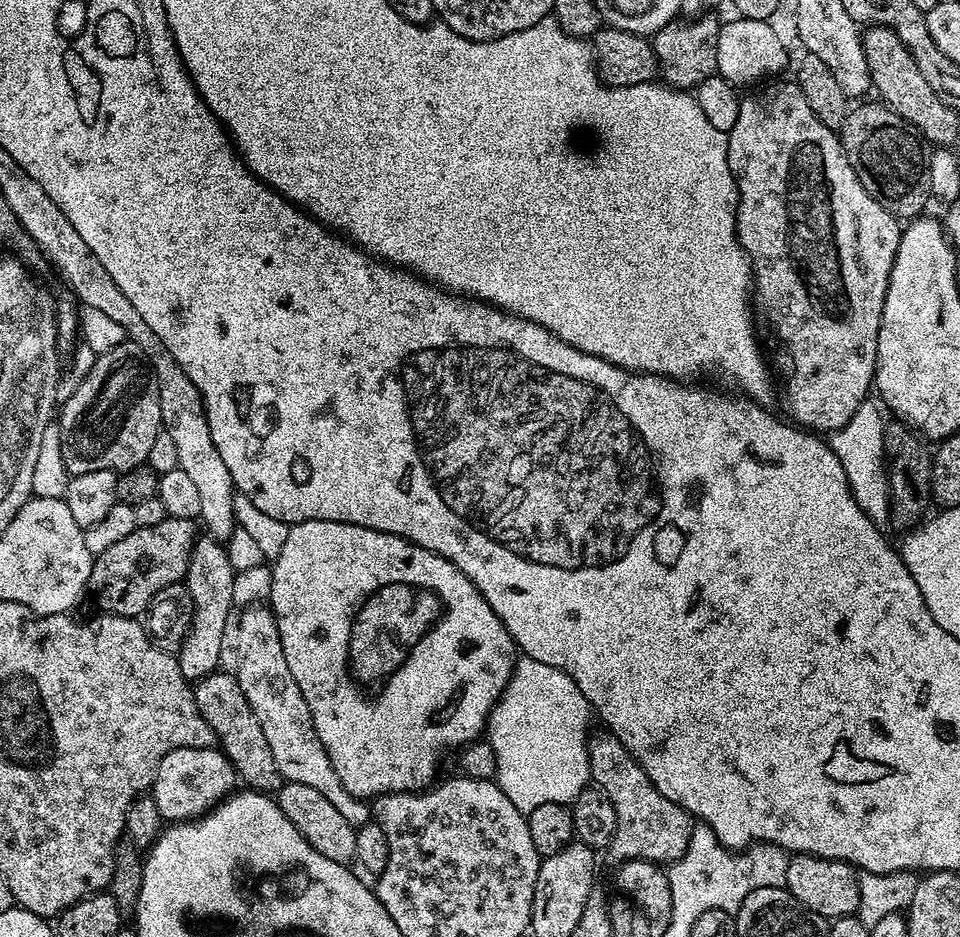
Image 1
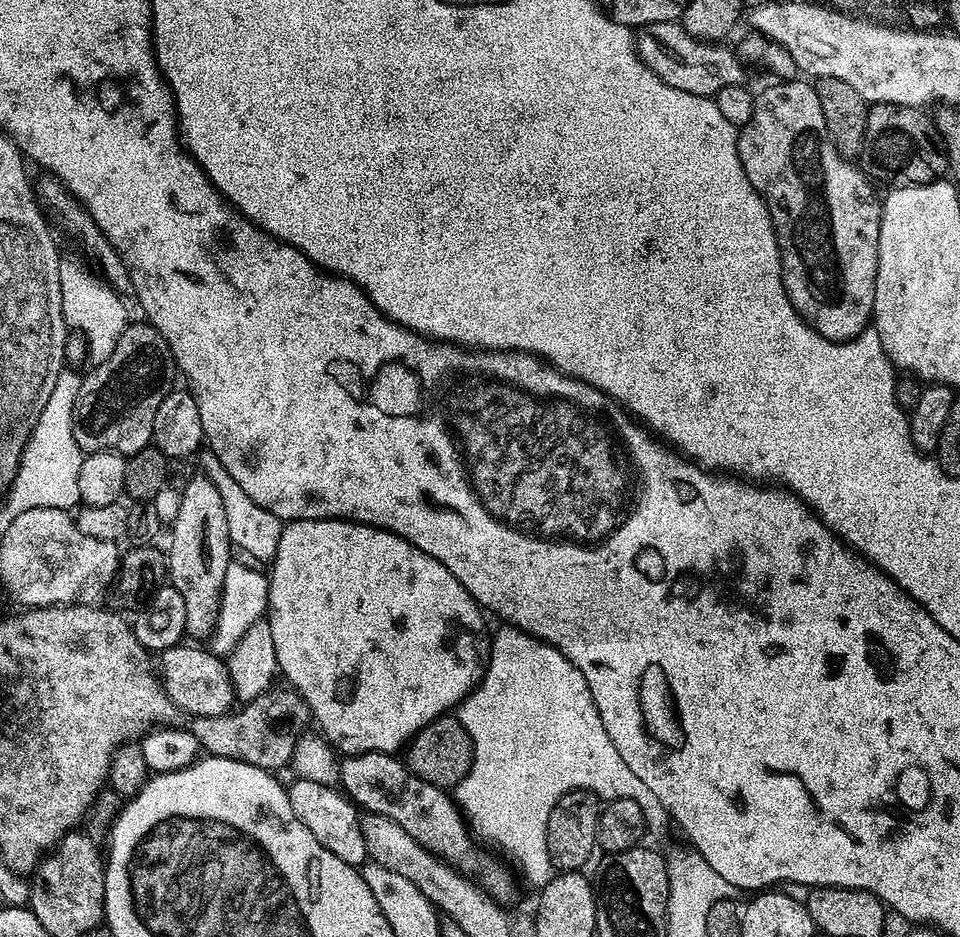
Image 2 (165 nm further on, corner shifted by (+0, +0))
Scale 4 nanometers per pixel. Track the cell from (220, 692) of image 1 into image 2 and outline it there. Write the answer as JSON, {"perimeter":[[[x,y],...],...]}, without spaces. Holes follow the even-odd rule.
{"perimeter":[[[178,642],[158,656],[158,675],[166,694],[189,717],[223,716],[225,712],[233,711],[232,702],[237,699],[227,663],[207,647],[204,648],[191,648],[184,642]]]}

